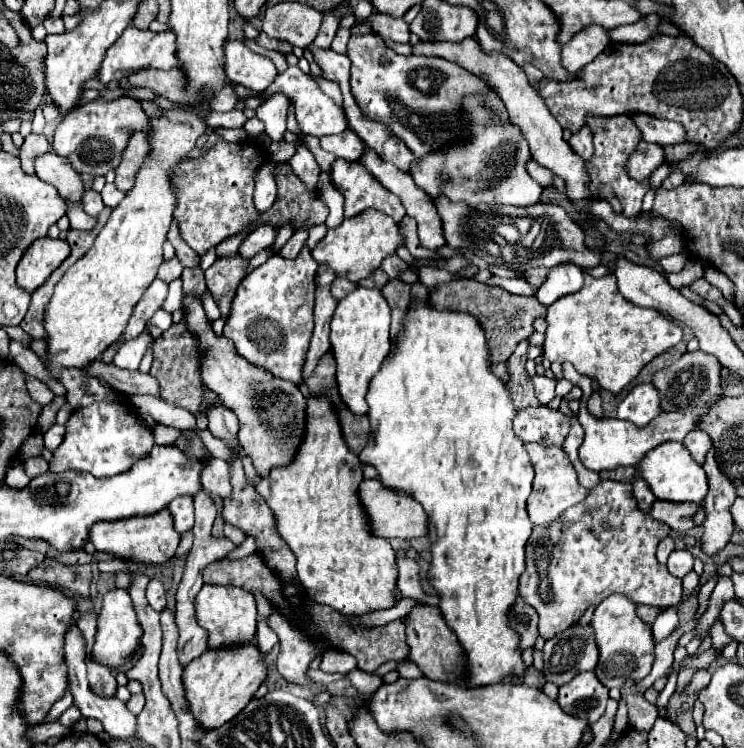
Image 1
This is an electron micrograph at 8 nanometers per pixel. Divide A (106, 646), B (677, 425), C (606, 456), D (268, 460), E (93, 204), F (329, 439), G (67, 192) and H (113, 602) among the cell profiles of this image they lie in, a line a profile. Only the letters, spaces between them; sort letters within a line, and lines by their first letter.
A H
B C
D
E
F
G

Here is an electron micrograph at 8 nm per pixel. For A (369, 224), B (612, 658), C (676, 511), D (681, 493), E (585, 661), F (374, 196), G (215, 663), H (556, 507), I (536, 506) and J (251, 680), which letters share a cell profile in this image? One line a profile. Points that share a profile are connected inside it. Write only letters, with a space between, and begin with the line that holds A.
A
B
C
D
E
F
G J
H I

